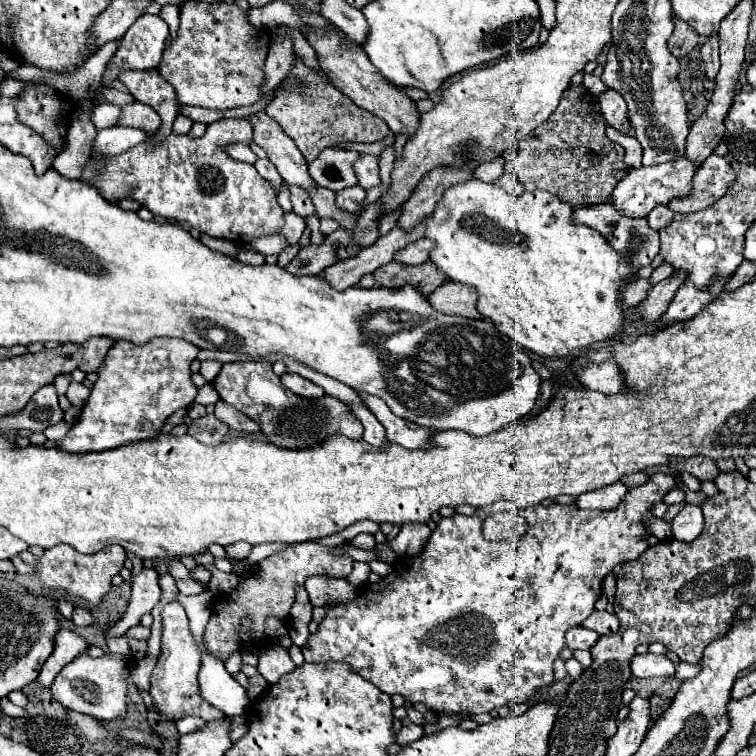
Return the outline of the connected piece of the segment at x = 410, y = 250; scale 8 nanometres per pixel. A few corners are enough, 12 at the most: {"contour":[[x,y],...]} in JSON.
{"contour":[[420,238],[394,256],[400,264],[422,264],[434,242]]}

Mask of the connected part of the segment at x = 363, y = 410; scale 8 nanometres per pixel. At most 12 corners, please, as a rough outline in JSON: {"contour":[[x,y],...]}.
{"contour":[[348,402],[364,426],[364,440],[372,446],[386,444],[384,426],[358,402]]}

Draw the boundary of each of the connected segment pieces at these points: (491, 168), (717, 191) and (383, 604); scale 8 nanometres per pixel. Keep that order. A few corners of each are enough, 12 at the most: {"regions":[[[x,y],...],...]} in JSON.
{"regions":[[[504,158],[482,164],[474,176],[484,182],[494,182],[502,174]],[[712,154],[698,168],[692,192],[668,206],[680,214],[708,208],[734,174]],[[614,510],[442,518],[302,646],[434,712],[548,686],[564,632],[648,548]]]}

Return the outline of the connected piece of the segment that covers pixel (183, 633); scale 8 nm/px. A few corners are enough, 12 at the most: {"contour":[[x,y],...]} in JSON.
{"contour":[[178,602],[162,608],[150,696],[166,720],[222,720],[198,686],[200,646]]}

